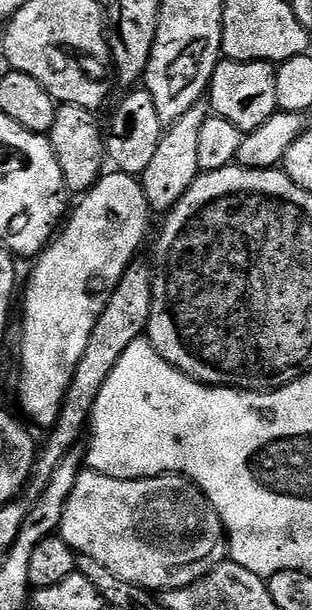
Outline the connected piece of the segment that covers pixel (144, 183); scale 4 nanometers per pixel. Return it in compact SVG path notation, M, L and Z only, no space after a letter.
M198 102L174 124L168 125L162 131L161 141L155 149L154 156L151 157L151 163L139 177L141 188L145 191L145 201L149 203L150 209L154 213L165 214L170 208L174 208L179 202L179 198L183 198L183 194L187 194L191 182L195 182L195 178L201 172L196 143L199 142L199 126L203 126L203 122L210 114L210 109L204 103Z

